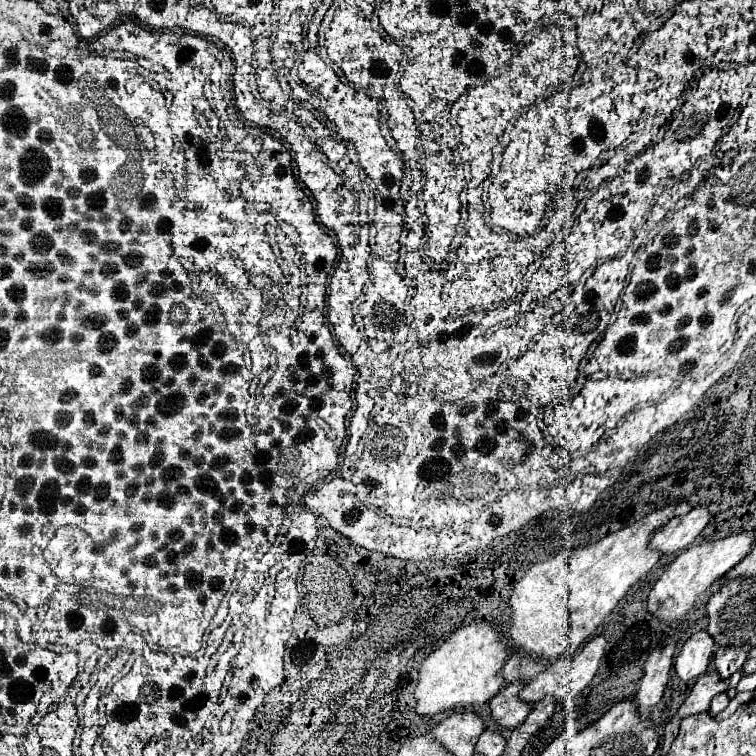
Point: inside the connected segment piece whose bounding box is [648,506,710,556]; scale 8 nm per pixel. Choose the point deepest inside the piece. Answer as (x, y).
(679, 533)

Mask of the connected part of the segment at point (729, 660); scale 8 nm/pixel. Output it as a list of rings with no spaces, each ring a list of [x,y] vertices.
[[[740,646],[740,648],[718,648],[714,654],[714,670],[720,674],[722,680],[730,678],[736,670],[742,668],[742,664],[746,662],[746,654],[748,654],[748,646]]]

